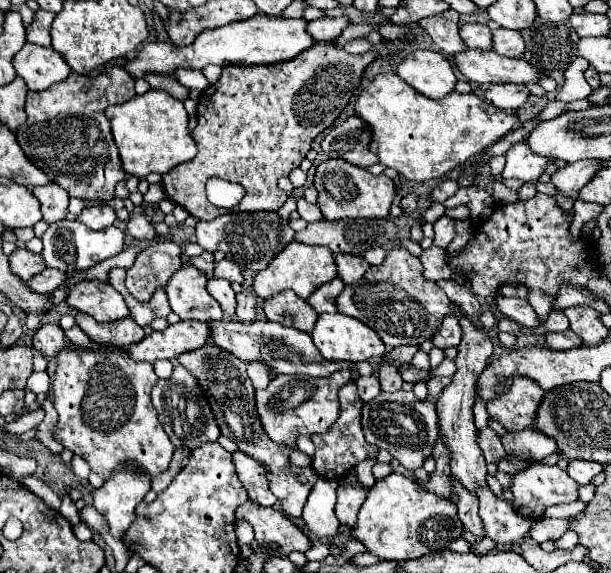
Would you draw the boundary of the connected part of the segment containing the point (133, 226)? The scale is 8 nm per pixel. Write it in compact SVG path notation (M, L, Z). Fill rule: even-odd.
M139 212L131 214L131 218L127 222L127 232L135 240L153 240L157 236L155 228L151 226L151 222L143 214L139 214Z

